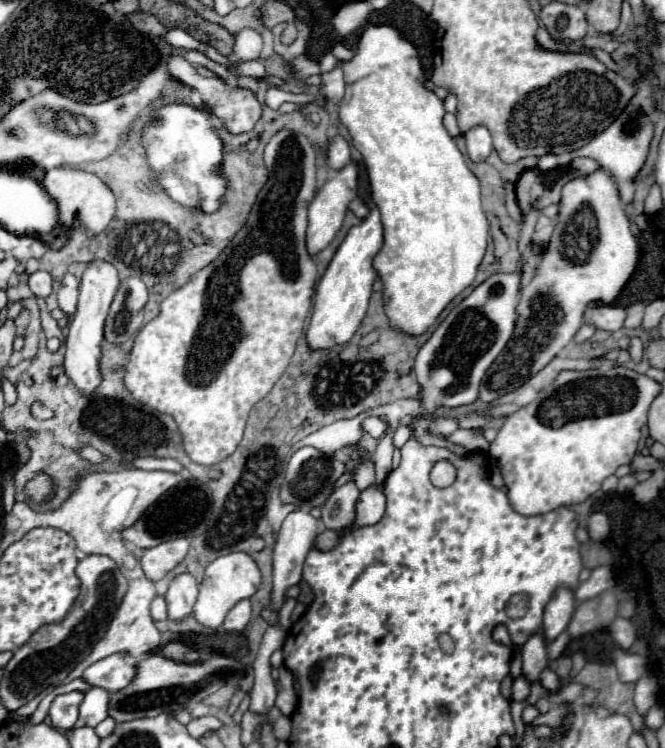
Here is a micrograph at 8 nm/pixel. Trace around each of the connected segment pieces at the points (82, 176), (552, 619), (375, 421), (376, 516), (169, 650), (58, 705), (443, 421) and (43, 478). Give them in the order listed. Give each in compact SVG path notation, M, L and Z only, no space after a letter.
M54 168L46 172L42 184L48 190L48 194L58 202L60 222L64 226L82 224L88 228L88 234L100 234L110 224L116 210L116 200L112 190L96 174L72 168Z
M560 588L544 610L542 634L546 642L552 642L558 638L558 634L568 626L572 612L574 612L574 592L568 588Z
M368 416L364 422L362 422L364 430L372 436L372 438L380 438L384 434L384 430L388 428L380 418L374 418L374 416Z
M382 486L366 488L358 498L358 506L356 506L354 522L350 530L360 528L360 526L372 526L374 522L382 518L384 508L386 508L386 496L382 494Z
M168 642L164 648L162 648L164 656L174 660L174 662L186 662L186 664L194 664L194 662L200 662L200 656L198 652L190 650L188 646L180 644L180 642Z
M68 692L56 696L48 712L52 726L60 730L70 730L70 726L74 726L78 720L78 702L82 702L82 692Z
M437 417L429 422L428 431L434 436L449 436L458 429L458 424L453 418Z
M36 474L34 480L30 480L26 484L26 494L34 500L34 502L44 502L46 496L50 496L54 492L54 486L50 482L50 478L46 474Z

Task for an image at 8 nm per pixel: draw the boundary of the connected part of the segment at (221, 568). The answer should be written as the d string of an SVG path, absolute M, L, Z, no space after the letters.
M230 552L224 556L218 556L214 562L208 564L204 572L204 580L200 584L200 596L194 606L194 618L210 628L220 628L228 610L238 604L244 598L250 598L256 594L260 586L260 570L254 562L254 558L246 552Z

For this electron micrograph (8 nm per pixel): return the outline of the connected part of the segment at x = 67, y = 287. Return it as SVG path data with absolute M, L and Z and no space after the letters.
M66 274L62 280L62 286L58 290L58 304L60 310L68 316L72 316L76 312L76 300L78 300L78 278L74 278L72 274Z

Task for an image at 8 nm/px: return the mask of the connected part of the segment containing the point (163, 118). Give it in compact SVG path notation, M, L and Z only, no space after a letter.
M184 102L166 104L156 112L156 120L150 126L146 126L144 136L142 136L142 144L146 146L148 162L154 170L154 174L158 176L158 184L170 194L170 198L174 198L182 206L200 208L206 212L218 210L220 198L222 198L222 194L226 194L226 180L220 176L220 172L222 172L222 166L220 166L222 142L218 138L216 128L210 122L210 118L212 116L204 108L194 108Z

